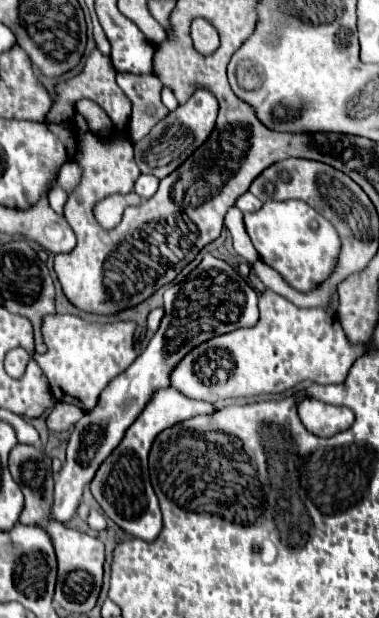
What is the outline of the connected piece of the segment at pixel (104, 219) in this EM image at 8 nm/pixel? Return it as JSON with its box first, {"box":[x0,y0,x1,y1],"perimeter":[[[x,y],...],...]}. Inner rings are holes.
{"box":[94,191,142,229],"perimeter":[[[134,191],[120,195],[118,199],[104,199],[94,205],[94,217],[104,229],[114,229],[122,219],[122,211],[128,205],[140,205],[140,201],[142,199]]]}

